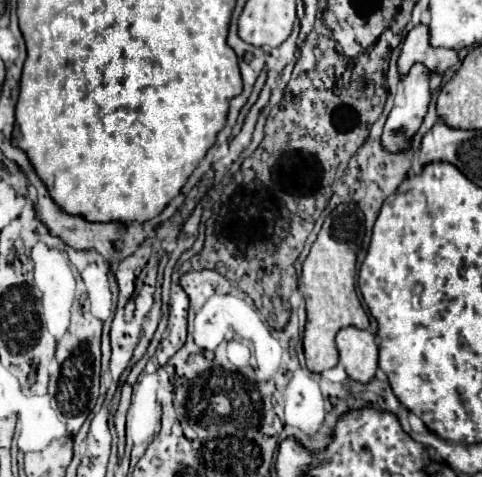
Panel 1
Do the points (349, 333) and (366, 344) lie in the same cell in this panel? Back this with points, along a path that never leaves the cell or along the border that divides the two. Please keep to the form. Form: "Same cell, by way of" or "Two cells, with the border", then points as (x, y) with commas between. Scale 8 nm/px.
Same cell, by way of (357, 342)

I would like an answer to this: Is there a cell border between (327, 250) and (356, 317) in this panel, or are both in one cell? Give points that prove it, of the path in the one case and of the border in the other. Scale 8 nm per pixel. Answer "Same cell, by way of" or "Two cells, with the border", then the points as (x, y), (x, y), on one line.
Same cell, by way of (332, 286)

